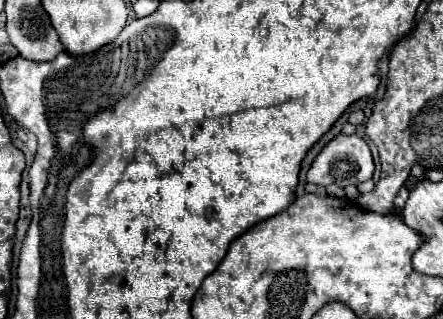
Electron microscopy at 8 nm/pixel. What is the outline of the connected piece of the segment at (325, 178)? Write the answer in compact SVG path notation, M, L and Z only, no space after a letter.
M338 134L336 138L332 138L322 150L320 154L314 158L306 178L308 182L312 184L318 184L318 186L328 186L328 184L336 184L340 188L346 188L346 186L358 186L360 182L366 182L370 180L374 174L374 162L372 162L372 154L370 154L370 148L366 144L366 140L362 140L360 136L352 134L352 136L346 136L346 134Z

